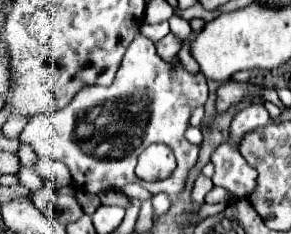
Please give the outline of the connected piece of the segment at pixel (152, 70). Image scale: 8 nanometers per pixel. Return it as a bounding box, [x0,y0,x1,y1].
[20,35,208,199]

